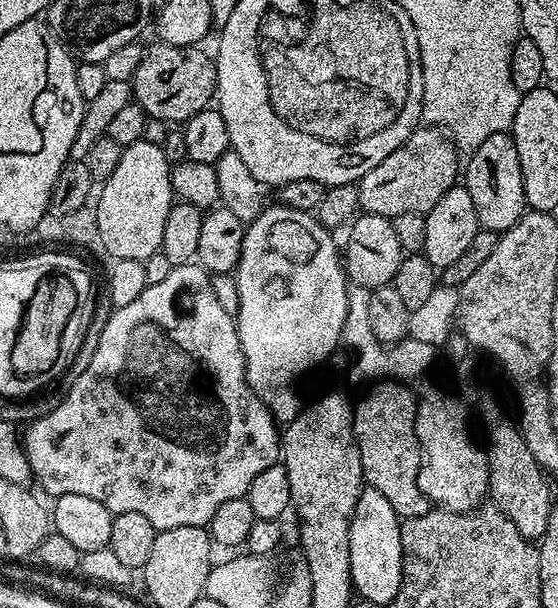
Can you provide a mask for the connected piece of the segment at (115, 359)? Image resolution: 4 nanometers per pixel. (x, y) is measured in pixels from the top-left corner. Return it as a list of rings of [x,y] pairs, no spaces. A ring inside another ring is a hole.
[[[187,264],[184,266],[175,266],[172,272],[168,272],[168,277],[162,281],[161,284],[152,284],[146,286],[144,292],[140,292],[140,296],[136,296],[136,300],[132,300],[132,304],[124,304],[117,307],[113,311],[108,322],[104,325],[104,330],[100,332],[99,343],[96,345],[96,350],[91,356],[91,363],[87,366],[81,367],[77,371],[76,377],[73,379],[78,384],[76,386],[71,381],[66,390],[66,399],[59,404],[55,410],[50,410],[47,414],[43,413],[34,422],[29,423],[24,430],[24,445],[26,448],[26,455],[30,461],[30,467],[34,473],[33,481],[39,482],[44,489],[50,493],[50,496],[57,496],[59,494],[71,494],[72,496],[89,496],[94,494],[92,500],[100,500],[100,504],[104,504],[104,508],[110,509],[114,506],[111,514],[119,514],[120,512],[138,512],[142,510],[142,515],[153,524],[159,531],[167,530],[168,528],[184,528],[185,526],[200,526],[205,527],[211,520],[212,516],[216,516],[216,508],[220,508],[220,504],[226,503],[228,500],[236,500],[237,498],[246,497],[248,488],[252,484],[252,480],[256,480],[256,476],[264,468],[268,468],[275,461],[276,458],[276,442],[270,438],[258,438],[262,434],[262,430],[258,426],[253,426],[250,423],[250,413],[254,410],[255,399],[252,397],[251,391],[248,389],[248,383],[244,377],[246,368],[246,361],[242,355],[242,345],[238,339],[238,323],[235,315],[224,312],[224,307],[216,300],[216,292],[212,292],[212,284],[210,283],[210,274],[203,270],[197,264]]]

